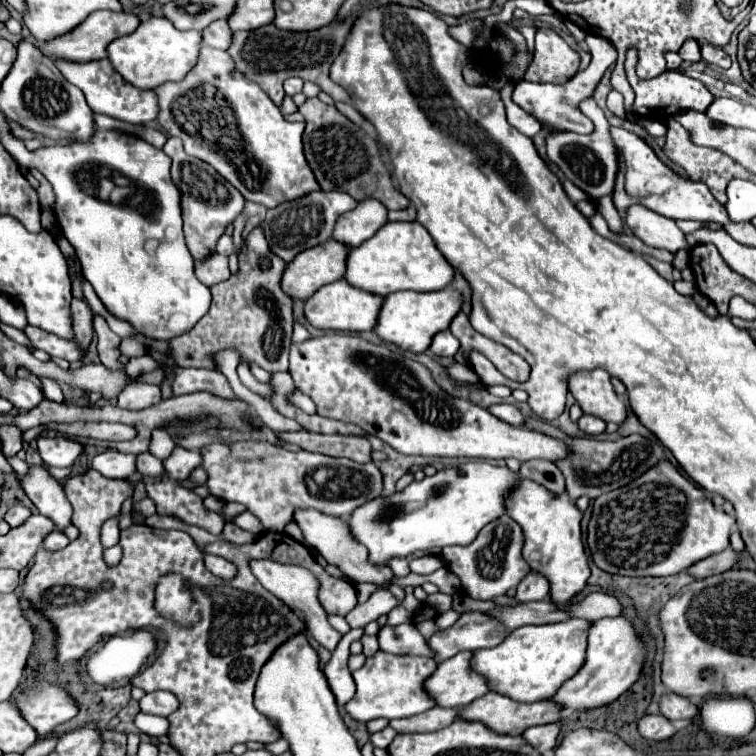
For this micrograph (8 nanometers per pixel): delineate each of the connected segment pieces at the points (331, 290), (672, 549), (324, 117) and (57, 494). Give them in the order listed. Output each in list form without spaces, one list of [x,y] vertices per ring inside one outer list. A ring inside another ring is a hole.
[[[345,279],[333,281],[325,287],[321,287],[319,291],[315,291],[303,307],[305,319],[315,327],[315,329],[323,329],[323,331],[371,331],[373,325],[377,323],[377,313],[381,307],[383,297],[377,295],[369,295],[361,289],[353,289],[351,285],[347,285]]]
[[[661,461],[637,481],[593,501],[587,545],[601,571],[627,577],[663,577],[681,573],[695,561],[727,549],[733,525],[735,519],[715,509],[701,487],[683,477],[669,461]]]
[[[317,97],[307,99],[299,107],[299,113],[305,117],[305,123],[307,123],[305,131],[303,131],[305,157],[307,157],[307,163],[313,169],[323,191],[349,193],[357,201],[377,199],[389,211],[409,207],[409,199],[403,197],[395,189],[389,169],[379,159],[379,147],[371,135],[367,135],[361,127],[351,123],[333,105],[321,103]]]
[[[33,467],[25,477],[19,477],[27,497],[41,515],[51,519],[59,531],[71,525],[73,509],[63,495],[63,487],[49,475],[45,467]]]

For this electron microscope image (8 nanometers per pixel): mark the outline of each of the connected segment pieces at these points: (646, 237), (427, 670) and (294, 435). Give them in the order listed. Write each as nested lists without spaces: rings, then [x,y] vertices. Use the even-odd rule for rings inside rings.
[[[643,205],[629,207],[625,213],[625,221],[633,231],[633,235],[637,235],[649,247],[667,249],[671,253],[687,249],[685,233],[675,225],[675,221],[659,213],[653,213]]]
[[[377,651],[375,655],[367,657],[363,667],[353,671],[353,679],[357,685],[357,693],[351,701],[343,705],[343,709],[351,715],[351,719],[367,723],[377,717],[385,719],[401,719],[423,713],[435,703],[425,695],[423,681],[435,671],[435,661],[423,655],[391,655],[385,651]]]
[[[305,429],[299,431],[283,431],[279,435],[281,439],[299,445],[305,451],[315,451],[331,457],[347,457],[353,461],[361,461],[361,455],[365,461],[369,461],[371,447],[363,437],[345,437],[345,435],[321,435],[311,433]]]

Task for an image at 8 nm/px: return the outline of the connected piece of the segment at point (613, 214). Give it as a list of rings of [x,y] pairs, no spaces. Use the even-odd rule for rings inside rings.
[[[607,195],[607,197],[595,199],[593,203],[595,203],[597,211],[599,211],[599,213],[605,217],[605,221],[609,223],[611,231],[615,231],[615,233],[621,233],[621,215],[619,215],[619,213],[617,213],[617,209],[613,207],[613,201],[611,201],[611,197]]]

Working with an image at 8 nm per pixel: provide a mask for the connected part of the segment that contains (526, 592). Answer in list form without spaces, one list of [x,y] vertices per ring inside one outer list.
[[[529,573],[519,585],[517,585],[517,595],[515,601],[519,603],[529,603],[529,601],[541,601],[549,595],[549,583],[545,577],[537,573]]]

